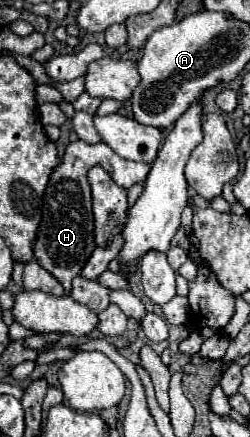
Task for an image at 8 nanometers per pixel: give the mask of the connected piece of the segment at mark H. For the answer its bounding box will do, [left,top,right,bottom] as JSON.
[35,141,149,293]

